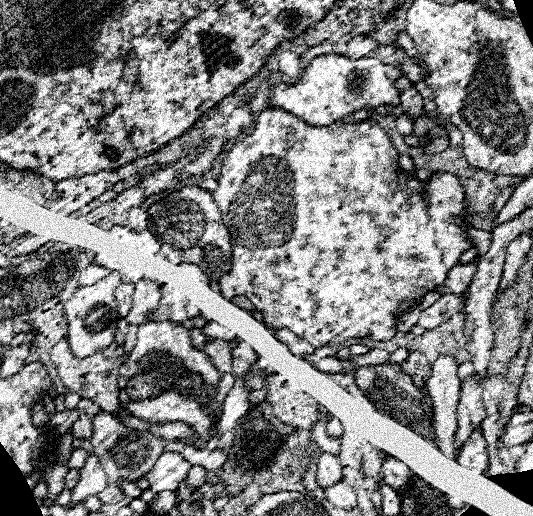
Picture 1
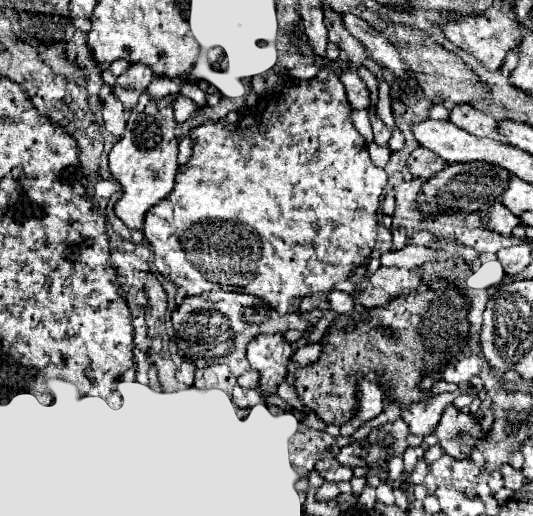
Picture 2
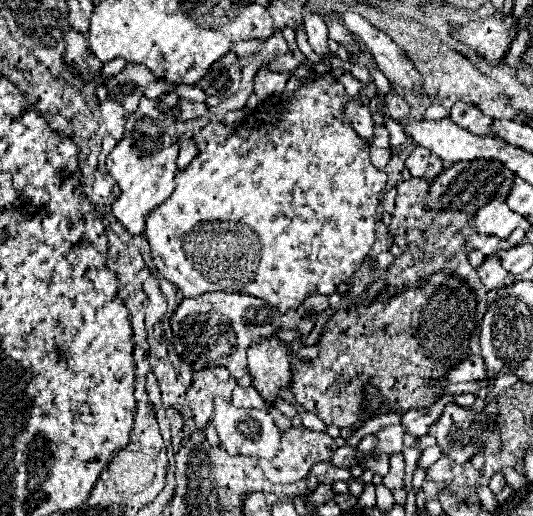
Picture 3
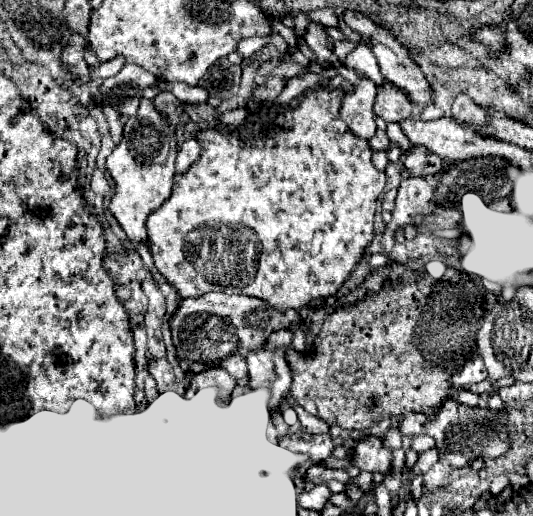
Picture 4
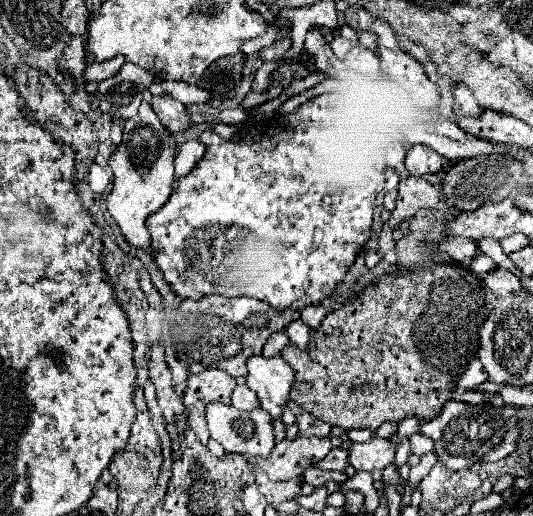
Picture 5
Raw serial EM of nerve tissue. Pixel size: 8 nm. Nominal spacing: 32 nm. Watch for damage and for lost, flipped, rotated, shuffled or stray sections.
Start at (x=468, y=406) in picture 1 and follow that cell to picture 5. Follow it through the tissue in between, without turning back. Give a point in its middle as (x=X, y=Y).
(x=465, y=104)

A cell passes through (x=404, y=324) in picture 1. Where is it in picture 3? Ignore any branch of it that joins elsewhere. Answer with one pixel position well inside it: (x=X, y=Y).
(x=380, y=158)

